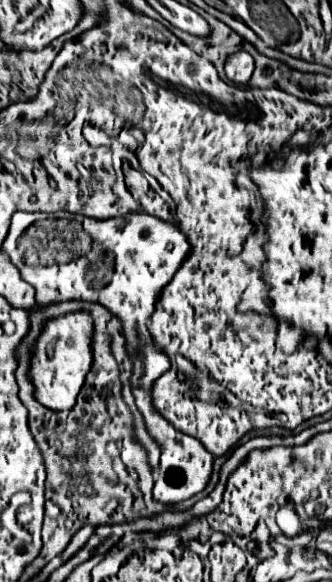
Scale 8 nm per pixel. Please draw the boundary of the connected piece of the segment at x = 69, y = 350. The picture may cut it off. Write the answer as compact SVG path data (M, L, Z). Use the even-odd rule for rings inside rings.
M87 311L67 313L67 315L61 315L57 319L49 319L43 323L37 341L33 343L31 363L29 363L29 379L35 387L33 397L43 407L47 407L51 411L73 409L77 395L85 383L85 377L93 365L93 351L87 351L87 341L93 343L93 333L95 333L93 317ZM63 317L69 317L69 321L63 321ZM47 351L51 351L51 353L47 355ZM81 357L89 357L89 363L87 363L89 367L81 367Z

